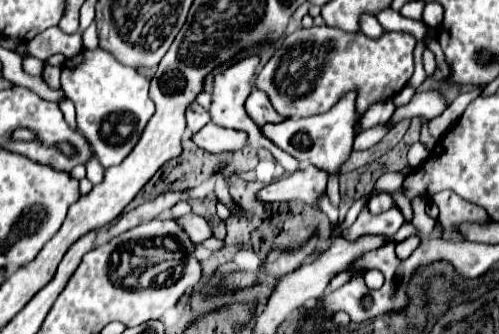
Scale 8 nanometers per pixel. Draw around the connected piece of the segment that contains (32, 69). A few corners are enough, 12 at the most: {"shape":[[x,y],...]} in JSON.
{"shape":[[25,58],[23,70],[31,76],[43,76],[45,62]]}

